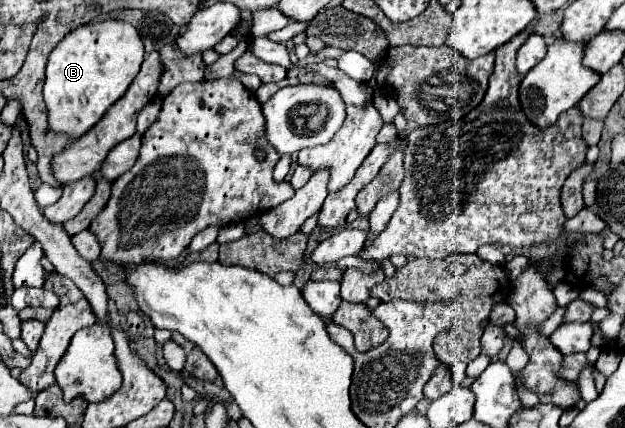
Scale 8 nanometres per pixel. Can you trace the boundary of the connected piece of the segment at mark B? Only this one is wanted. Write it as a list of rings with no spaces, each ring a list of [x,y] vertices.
[[[103,20],[103,22],[89,22],[71,30],[49,54],[47,60],[47,80],[45,80],[45,104],[49,110],[49,126],[55,132],[67,132],[71,138],[85,134],[105,112],[113,106],[129,88],[133,78],[137,76],[143,62],[143,42],[129,22],[123,20]]]

